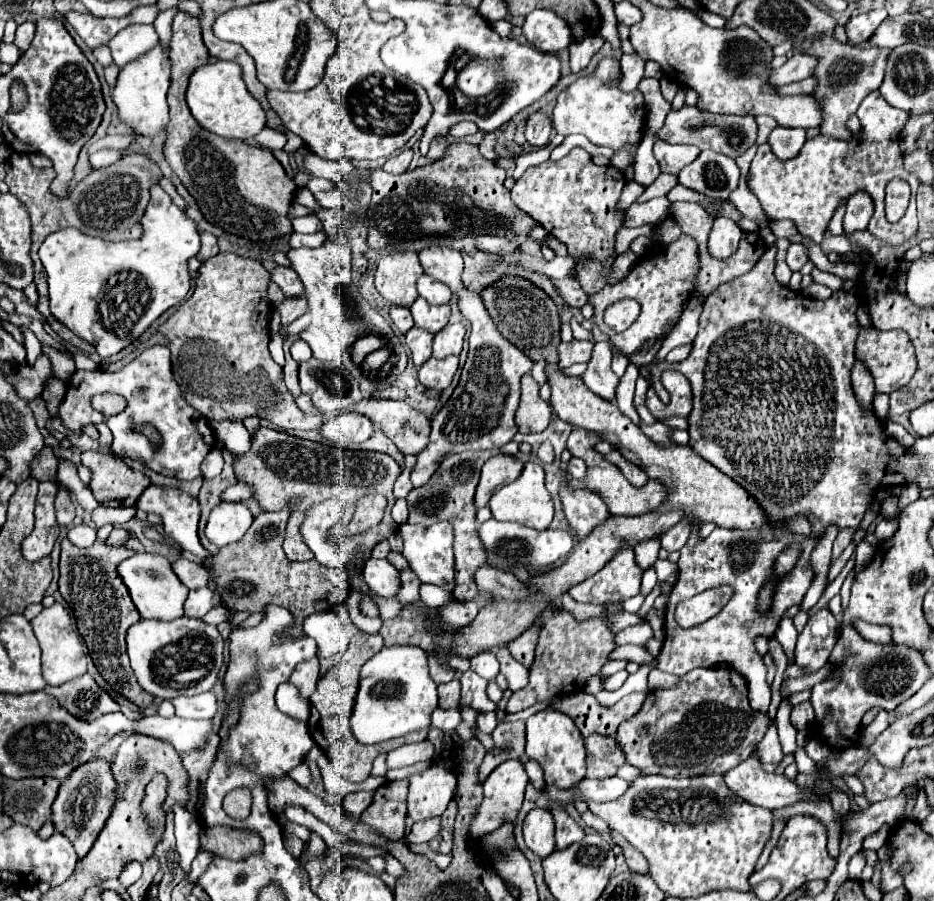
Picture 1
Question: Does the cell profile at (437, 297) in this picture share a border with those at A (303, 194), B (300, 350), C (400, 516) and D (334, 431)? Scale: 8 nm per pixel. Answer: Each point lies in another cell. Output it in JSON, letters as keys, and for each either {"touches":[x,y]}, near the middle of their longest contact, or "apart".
{"A":"apart","B":"apart","C":"apart","D":"apart"}

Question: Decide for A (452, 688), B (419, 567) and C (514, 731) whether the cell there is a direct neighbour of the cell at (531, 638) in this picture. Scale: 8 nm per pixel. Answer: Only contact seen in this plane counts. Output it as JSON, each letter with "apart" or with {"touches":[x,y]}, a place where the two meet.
{"A":"apart","B":"apart","C":"apart"}

